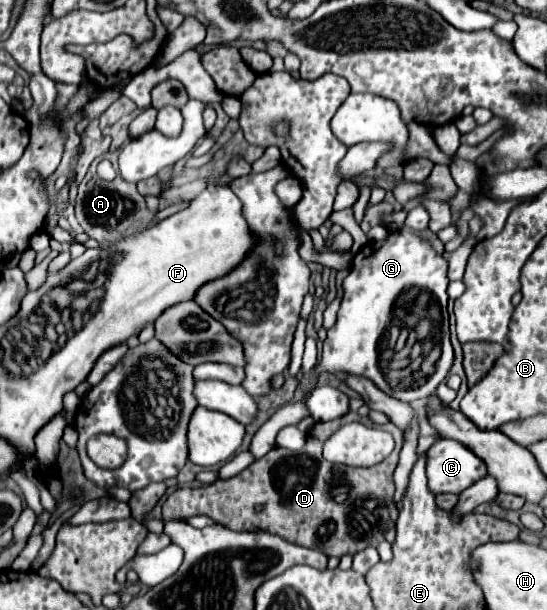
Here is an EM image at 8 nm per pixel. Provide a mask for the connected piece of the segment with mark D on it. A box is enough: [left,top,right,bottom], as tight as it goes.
[163,416,403,558]

